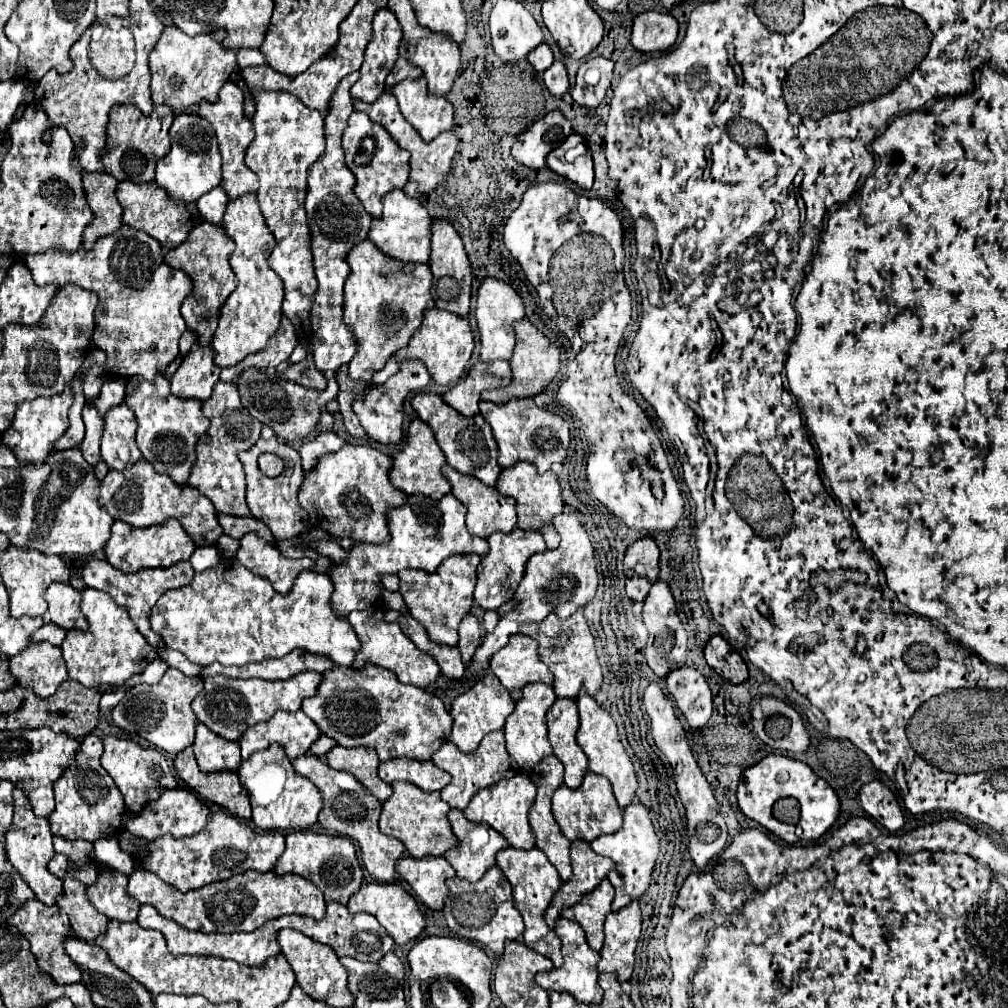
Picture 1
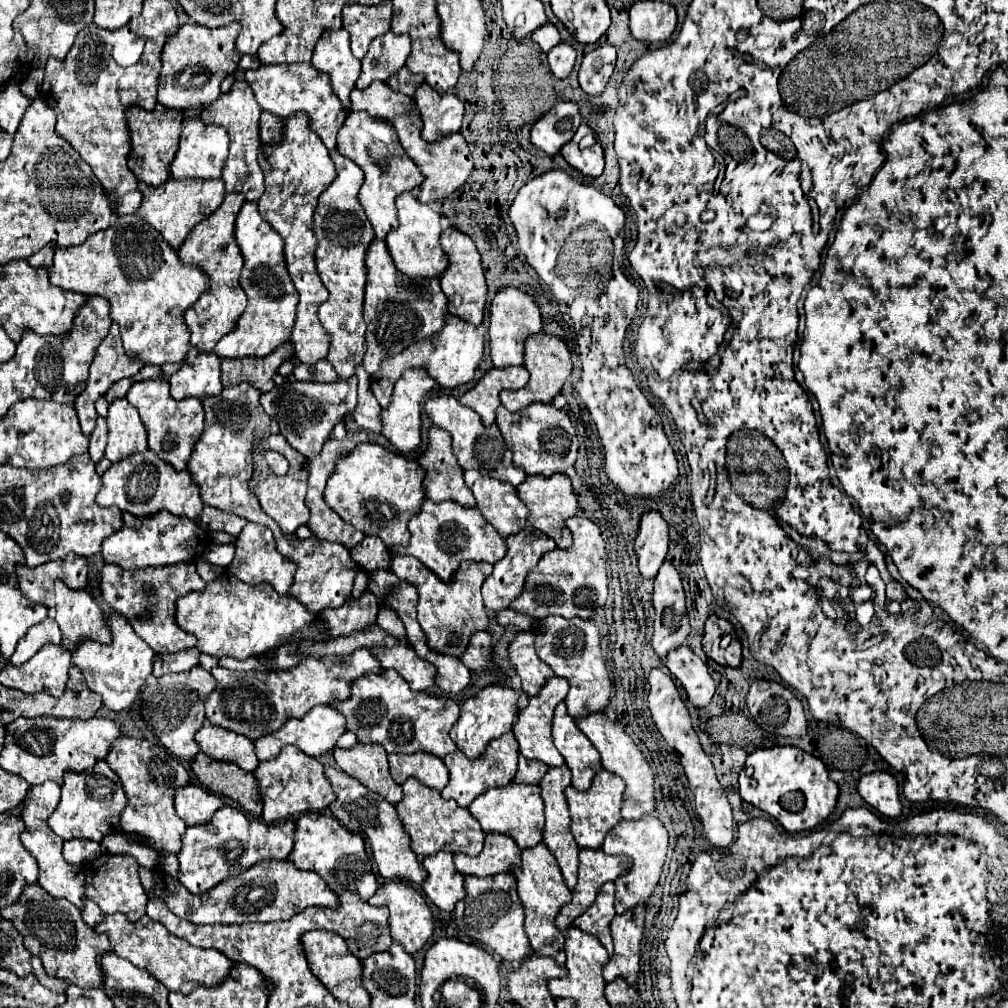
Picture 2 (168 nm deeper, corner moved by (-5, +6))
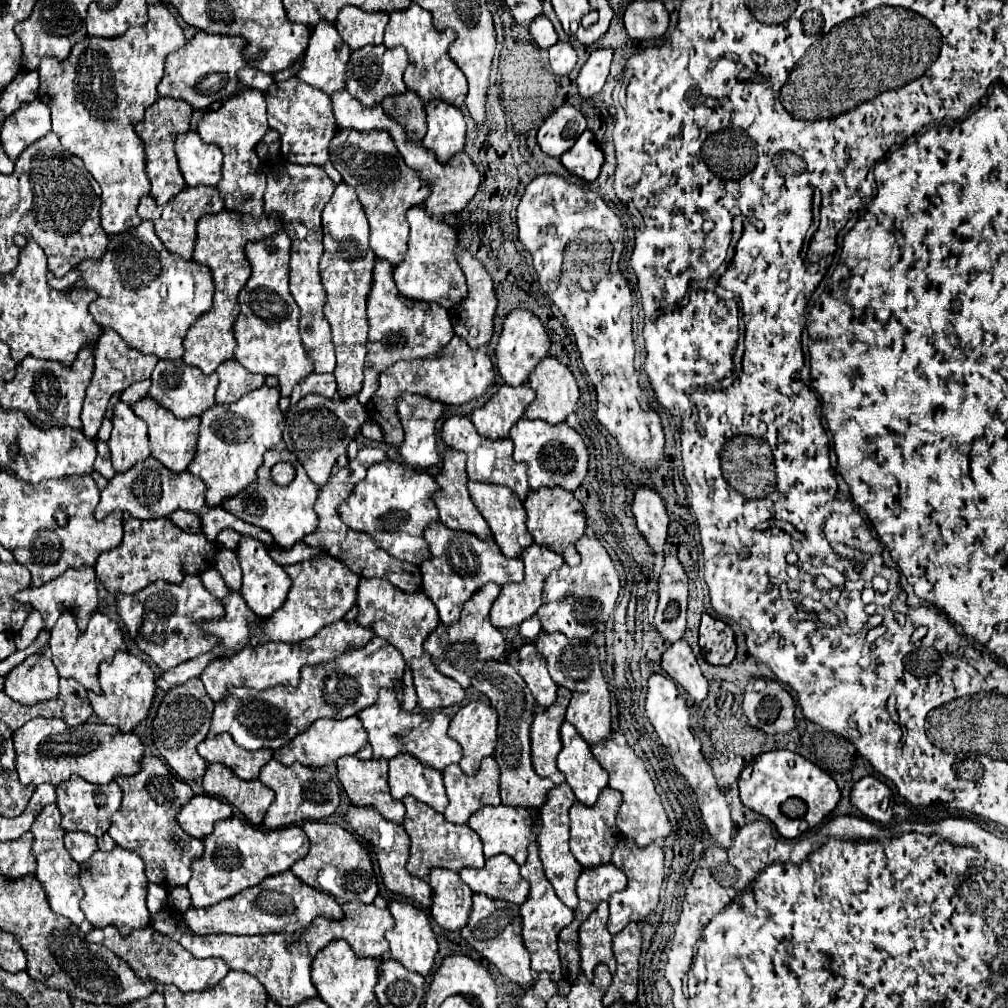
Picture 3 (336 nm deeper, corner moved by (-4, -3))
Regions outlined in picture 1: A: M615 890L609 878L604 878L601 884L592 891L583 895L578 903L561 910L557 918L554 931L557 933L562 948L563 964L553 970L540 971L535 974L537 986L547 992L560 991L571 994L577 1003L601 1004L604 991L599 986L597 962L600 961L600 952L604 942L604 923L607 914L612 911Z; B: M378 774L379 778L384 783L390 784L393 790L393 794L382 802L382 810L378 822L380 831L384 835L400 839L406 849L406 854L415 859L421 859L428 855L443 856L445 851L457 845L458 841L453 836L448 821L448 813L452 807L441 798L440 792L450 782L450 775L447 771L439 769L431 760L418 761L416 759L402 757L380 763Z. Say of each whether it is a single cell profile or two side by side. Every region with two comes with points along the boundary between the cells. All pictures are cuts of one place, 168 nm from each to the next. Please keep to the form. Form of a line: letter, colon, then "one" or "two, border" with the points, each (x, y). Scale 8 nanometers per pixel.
A: two, border (560, 917), (576, 921), (582, 928), (585, 941), (599, 952)
B: two, border (390, 784), (397, 780), (404, 780), (416, 784), (423, 790), (437, 790), (439, 792)

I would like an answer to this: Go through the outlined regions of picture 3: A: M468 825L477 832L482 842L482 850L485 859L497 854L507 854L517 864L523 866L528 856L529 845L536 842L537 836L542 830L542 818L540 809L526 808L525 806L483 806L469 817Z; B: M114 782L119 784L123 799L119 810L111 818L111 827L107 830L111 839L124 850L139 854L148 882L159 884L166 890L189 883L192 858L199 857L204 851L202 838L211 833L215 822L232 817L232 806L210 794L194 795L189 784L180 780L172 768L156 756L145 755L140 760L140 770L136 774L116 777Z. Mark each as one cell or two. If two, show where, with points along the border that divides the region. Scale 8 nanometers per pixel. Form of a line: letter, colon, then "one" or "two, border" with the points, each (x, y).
A: one
B: two, border (193, 794), (178, 810), (176, 819), (178, 825), (188, 835), (201, 839)

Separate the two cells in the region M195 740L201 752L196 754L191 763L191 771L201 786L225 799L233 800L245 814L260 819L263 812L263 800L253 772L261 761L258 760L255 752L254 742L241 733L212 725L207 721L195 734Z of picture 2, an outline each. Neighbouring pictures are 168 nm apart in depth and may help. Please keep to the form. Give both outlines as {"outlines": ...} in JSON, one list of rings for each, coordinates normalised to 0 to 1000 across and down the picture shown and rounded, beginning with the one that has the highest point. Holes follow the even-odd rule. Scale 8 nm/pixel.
{"outlines":[[[[203,719],[193,728],[199,746],[216,755],[228,755],[241,765],[251,767],[255,763],[256,750],[253,746],[252,736],[239,727],[210,719]]],[[[201,746],[194,748],[189,765],[199,780],[236,797],[250,812],[259,812],[261,794],[252,767],[241,765],[228,755],[216,755]]]]}

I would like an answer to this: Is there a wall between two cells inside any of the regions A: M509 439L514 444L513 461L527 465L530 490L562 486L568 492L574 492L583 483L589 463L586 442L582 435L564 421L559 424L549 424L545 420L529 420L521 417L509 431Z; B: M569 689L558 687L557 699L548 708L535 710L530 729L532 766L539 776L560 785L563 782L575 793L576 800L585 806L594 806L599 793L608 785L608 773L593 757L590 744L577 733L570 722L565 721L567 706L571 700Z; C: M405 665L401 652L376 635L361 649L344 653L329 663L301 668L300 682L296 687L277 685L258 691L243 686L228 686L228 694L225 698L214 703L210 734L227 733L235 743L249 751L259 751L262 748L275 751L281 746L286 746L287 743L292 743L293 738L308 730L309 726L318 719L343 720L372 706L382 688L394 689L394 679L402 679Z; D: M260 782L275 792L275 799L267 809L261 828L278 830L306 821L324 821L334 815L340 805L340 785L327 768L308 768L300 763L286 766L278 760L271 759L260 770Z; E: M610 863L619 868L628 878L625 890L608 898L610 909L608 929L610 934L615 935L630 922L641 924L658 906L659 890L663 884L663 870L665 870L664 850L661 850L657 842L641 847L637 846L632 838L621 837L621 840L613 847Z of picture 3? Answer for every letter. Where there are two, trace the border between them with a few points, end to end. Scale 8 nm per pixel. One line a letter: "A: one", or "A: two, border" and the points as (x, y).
A: one
B: two, border (564, 720), (559, 728), (561, 749), (556, 755), (555, 762), (566, 781)
C: one
D: one
E: one

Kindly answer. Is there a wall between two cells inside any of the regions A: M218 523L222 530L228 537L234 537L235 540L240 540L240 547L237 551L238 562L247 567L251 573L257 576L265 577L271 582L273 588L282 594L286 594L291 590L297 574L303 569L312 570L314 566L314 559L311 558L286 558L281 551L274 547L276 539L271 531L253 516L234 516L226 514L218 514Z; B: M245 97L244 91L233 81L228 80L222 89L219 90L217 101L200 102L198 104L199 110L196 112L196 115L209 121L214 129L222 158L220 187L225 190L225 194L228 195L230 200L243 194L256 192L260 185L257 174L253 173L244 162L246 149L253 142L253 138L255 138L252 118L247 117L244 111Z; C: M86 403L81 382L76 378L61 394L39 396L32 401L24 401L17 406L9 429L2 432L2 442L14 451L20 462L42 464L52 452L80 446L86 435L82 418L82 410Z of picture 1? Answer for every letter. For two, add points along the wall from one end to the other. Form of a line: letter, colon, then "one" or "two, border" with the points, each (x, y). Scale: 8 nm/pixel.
A: two, border (239, 539), (246, 532), (254, 532), (273, 544)
B: one
C: two, border (70, 384), (73, 404), (69, 408), (69, 424), (52, 445), (52, 451)

